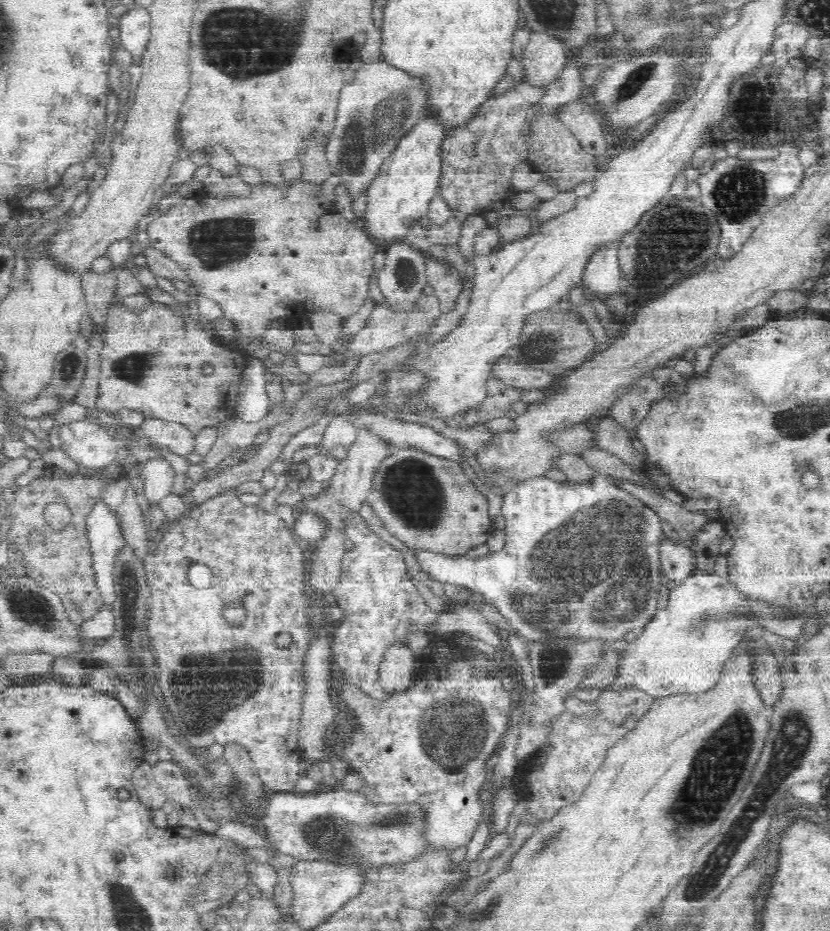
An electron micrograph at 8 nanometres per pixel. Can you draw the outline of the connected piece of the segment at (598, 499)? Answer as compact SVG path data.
M593 470L592 478L588 482L558 482L545 476L532 477L522 481L514 488L507 489L503 496L502 517L505 519L506 541L500 550L491 551L490 554L471 556L464 555L446 556L428 552L417 553L417 561L422 571L430 575L434 580L443 584L450 584L468 591L478 592L483 600L490 606L498 609L500 616L508 620L515 632L525 636L529 640L546 637L546 630L552 636L593 636L593 638L608 638L610 640L622 639L626 632L636 626L644 626L655 615L656 586L660 584L661 575L661 545L665 535L662 530L662 519L658 513L650 509L641 498L634 496L625 488L621 488L620 481L610 474Z

